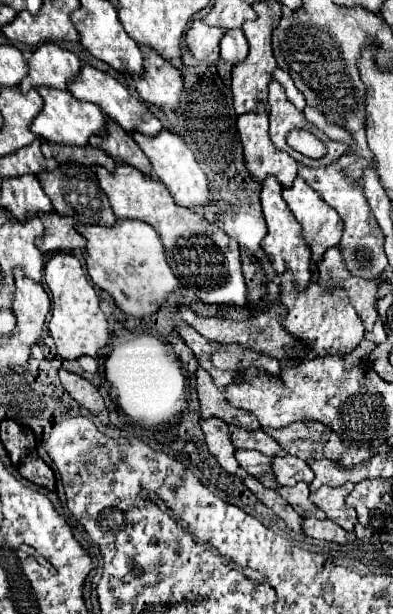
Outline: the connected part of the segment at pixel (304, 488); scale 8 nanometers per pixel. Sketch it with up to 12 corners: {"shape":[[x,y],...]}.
{"shape":[[306,483],[280,487],[284,501],[300,517],[326,519],[324,511],[308,499]]}

